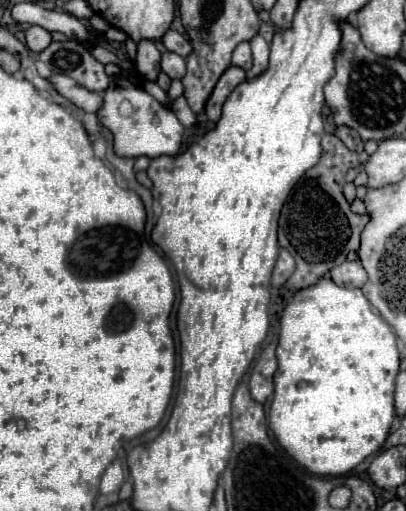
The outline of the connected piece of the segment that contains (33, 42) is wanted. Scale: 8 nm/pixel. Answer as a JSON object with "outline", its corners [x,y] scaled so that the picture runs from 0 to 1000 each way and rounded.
{"outline":[[[89,49],[64,61],[64,88],[74,92],[74,100],[99,104],[99,100],[108,100],[108,92],[118,92],[123,84],[128,84],[128,65],[123,65],[123,61],[113,61],[113,57],[103,57],[103,53],[89,53]]]}

